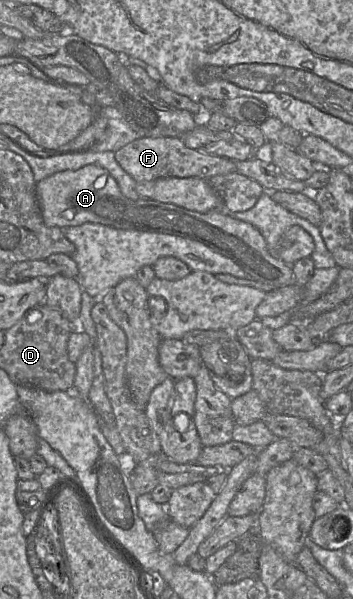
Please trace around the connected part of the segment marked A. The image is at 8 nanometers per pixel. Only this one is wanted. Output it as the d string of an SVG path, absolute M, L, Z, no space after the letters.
M86 165L78 170L54 173L36 183L36 195L44 223L65 228L96 223L117 229L170 234L198 241L213 251L231 259L250 279L280 288L294 284L291 266L273 257L260 231L225 210L199 213L170 203L125 197L116 180L102 167Z

